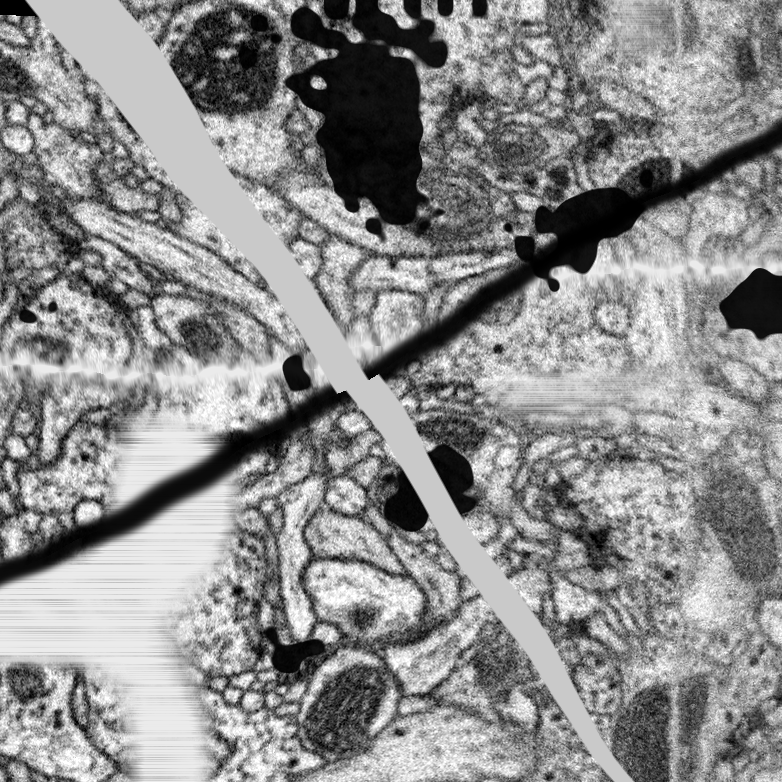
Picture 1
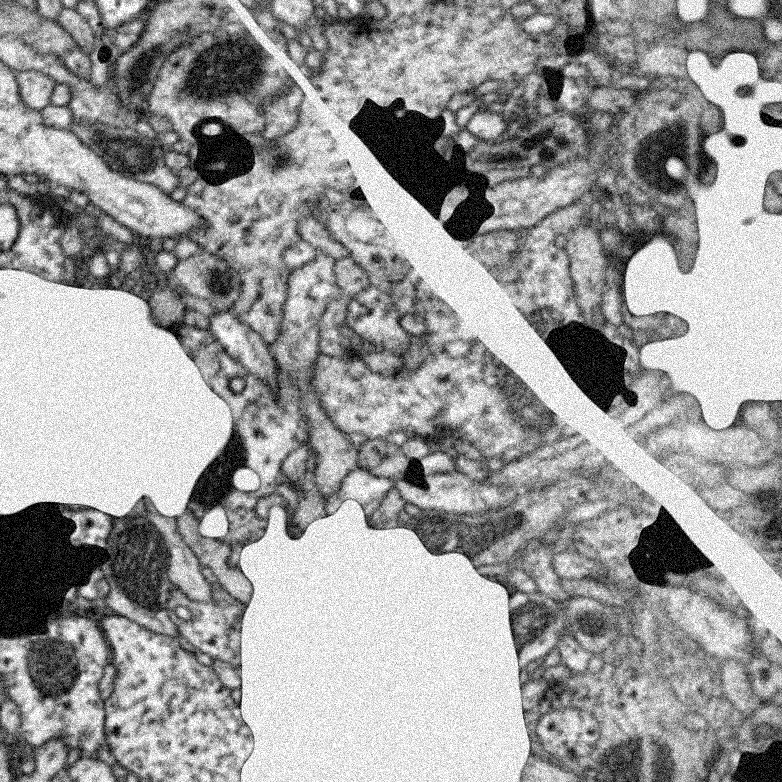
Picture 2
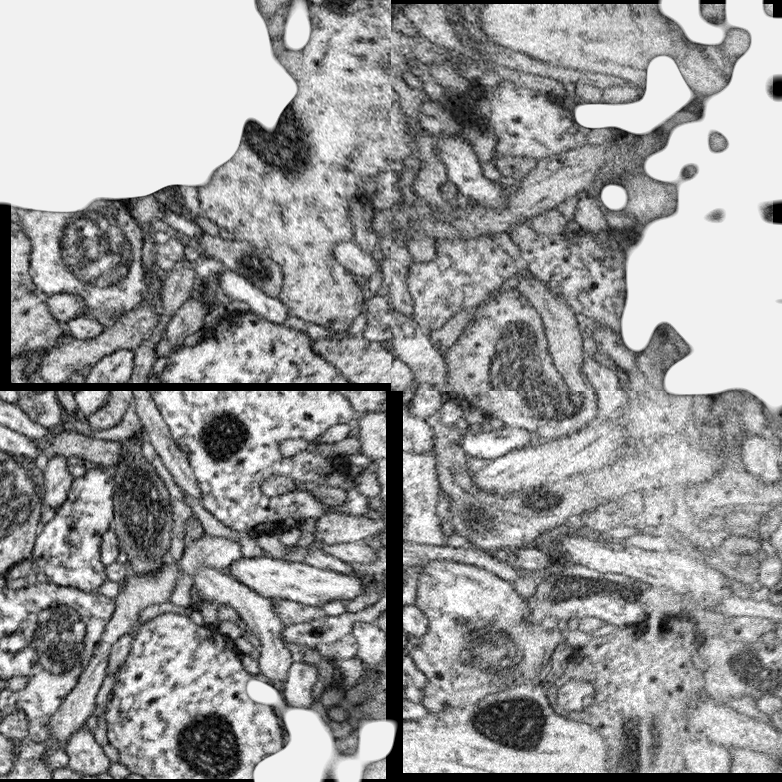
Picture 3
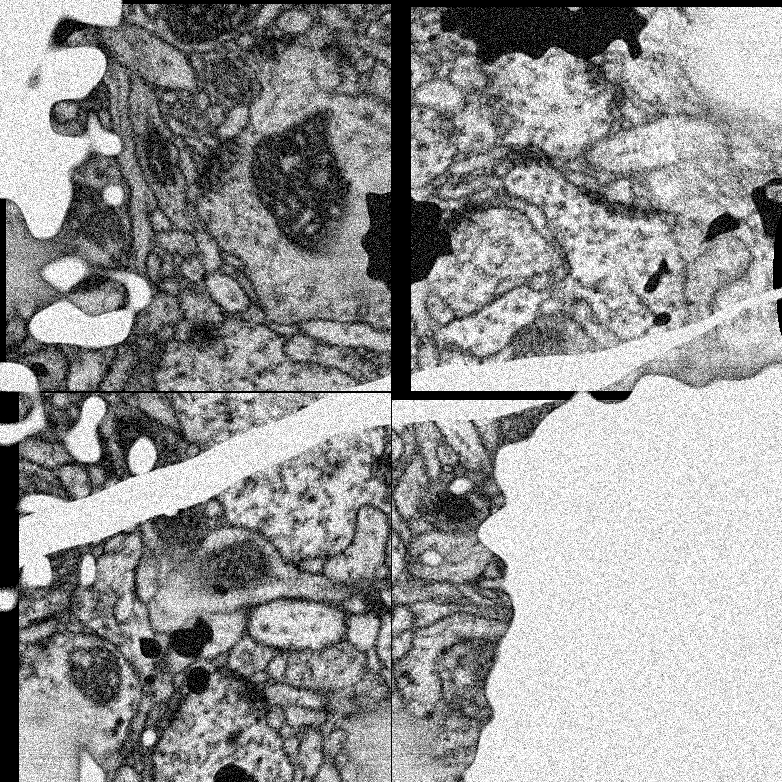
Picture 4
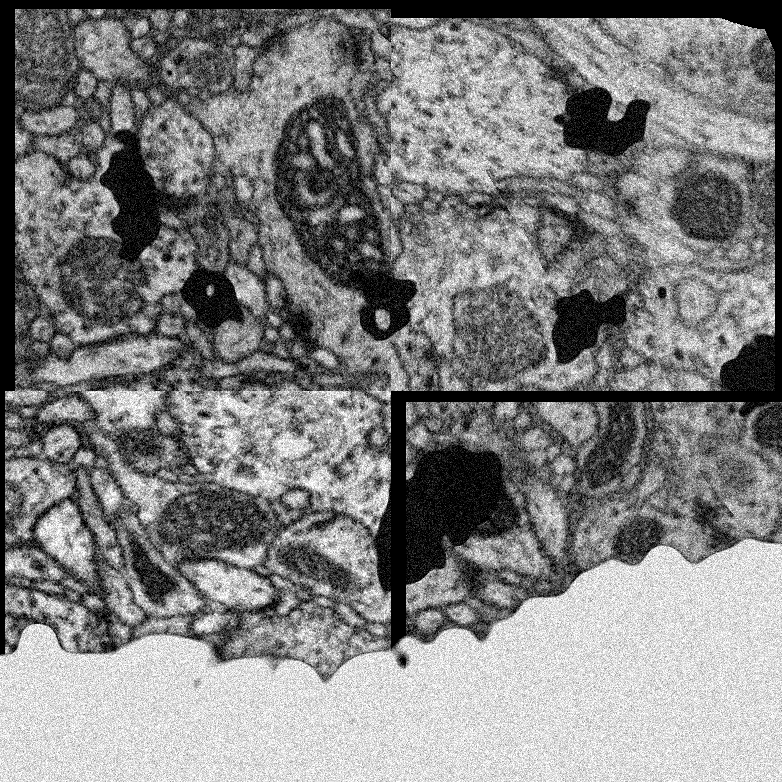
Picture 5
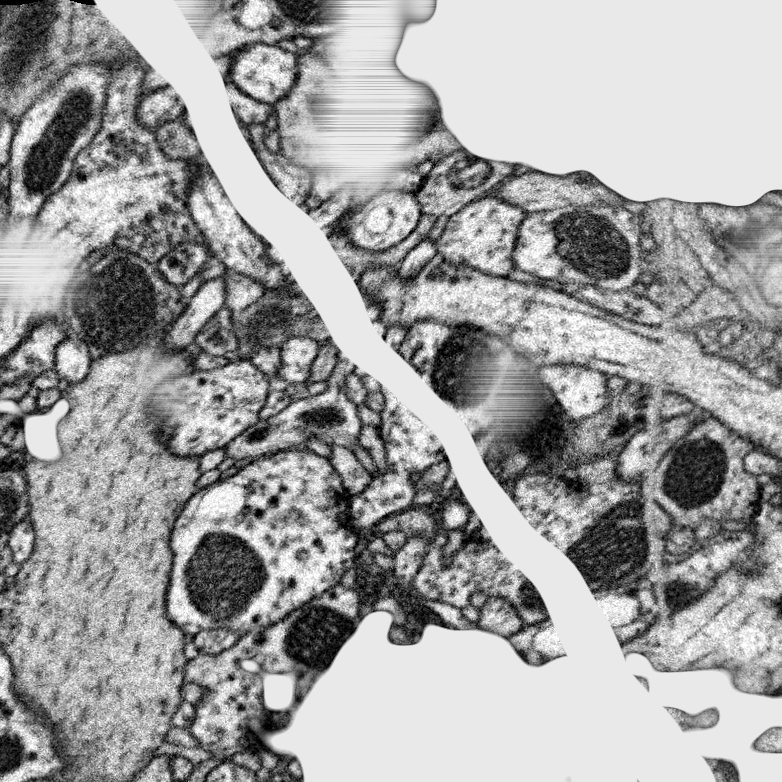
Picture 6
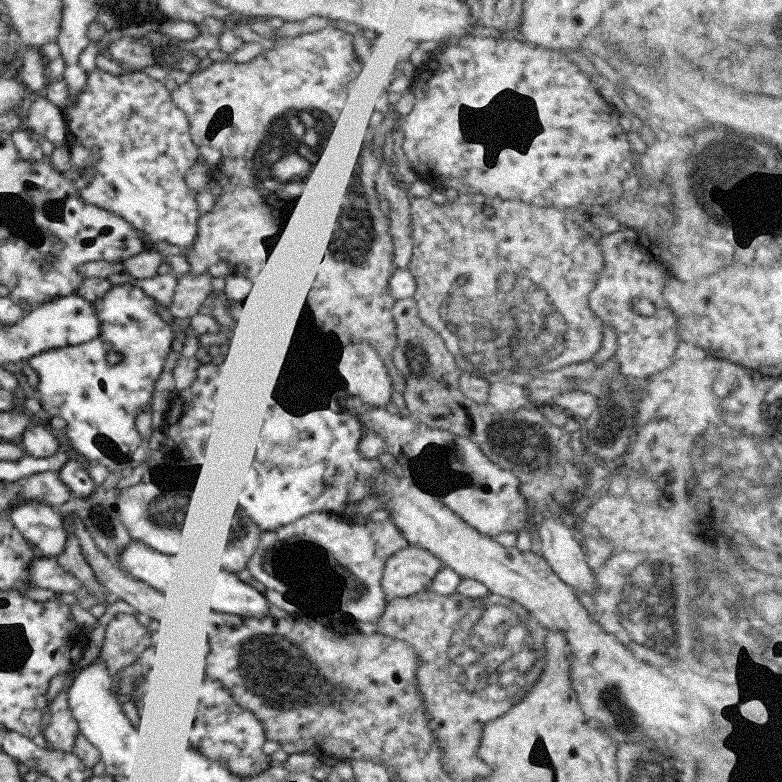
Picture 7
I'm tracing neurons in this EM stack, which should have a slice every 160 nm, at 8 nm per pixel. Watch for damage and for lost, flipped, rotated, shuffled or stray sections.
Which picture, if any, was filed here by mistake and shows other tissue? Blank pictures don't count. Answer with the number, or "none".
6

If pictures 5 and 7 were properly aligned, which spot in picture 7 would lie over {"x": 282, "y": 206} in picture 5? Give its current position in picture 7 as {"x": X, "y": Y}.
{"x": 243, "y": 180}

